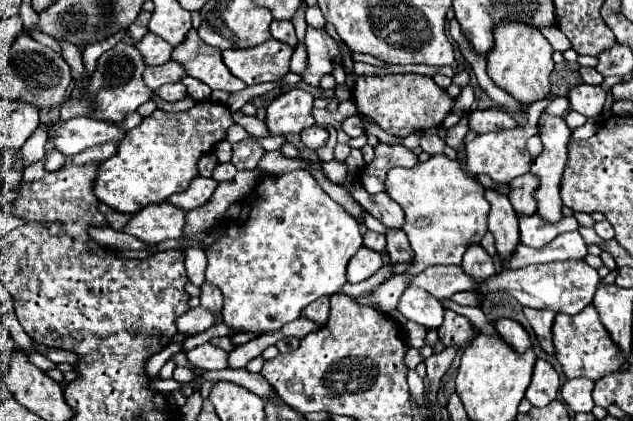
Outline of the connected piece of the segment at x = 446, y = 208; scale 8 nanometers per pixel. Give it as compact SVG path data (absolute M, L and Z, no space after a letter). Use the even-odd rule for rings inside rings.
M432 156L428 162L418 162L414 168L394 168L388 172L386 180L388 196L400 204L406 214L404 232L414 250L414 264L404 274L390 276L368 296L354 298L362 306L376 306L384 314L390 314L398 306L402 290L410 284L414 274L420 274L428 266L436 264L460 264L468 246L480 244L488 226L488 200L484 198L484 186L472 176L468 176L460 160L450 160L448 156Z

